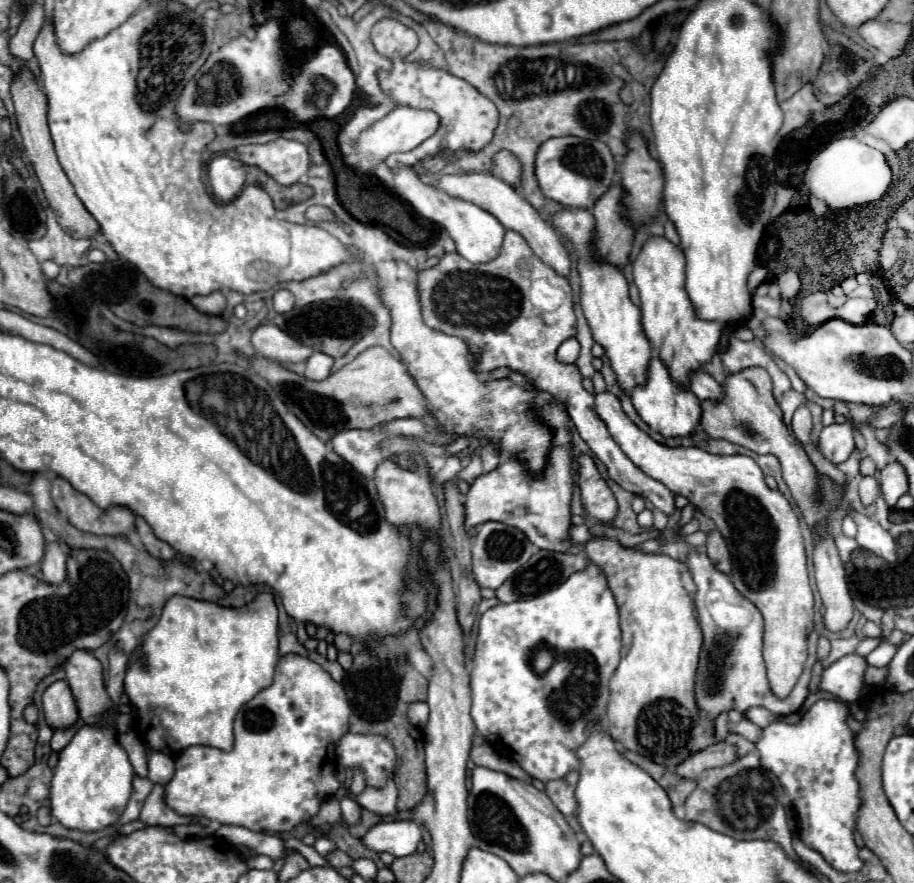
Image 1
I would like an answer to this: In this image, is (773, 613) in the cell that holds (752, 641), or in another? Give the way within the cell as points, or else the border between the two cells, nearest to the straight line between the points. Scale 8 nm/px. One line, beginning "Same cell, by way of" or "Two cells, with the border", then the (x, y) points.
Two cells, with the border (731, 579), (736, 590), (743, 594), (745, 599), (750, 600), (763, 614), (763, 659), (767, 668), (768, 682), (772, 692), (774, 692)

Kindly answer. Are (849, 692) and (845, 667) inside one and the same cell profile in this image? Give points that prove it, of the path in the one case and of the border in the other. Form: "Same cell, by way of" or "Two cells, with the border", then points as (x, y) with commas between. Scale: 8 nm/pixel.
Same cell, by way of (842, 679)

